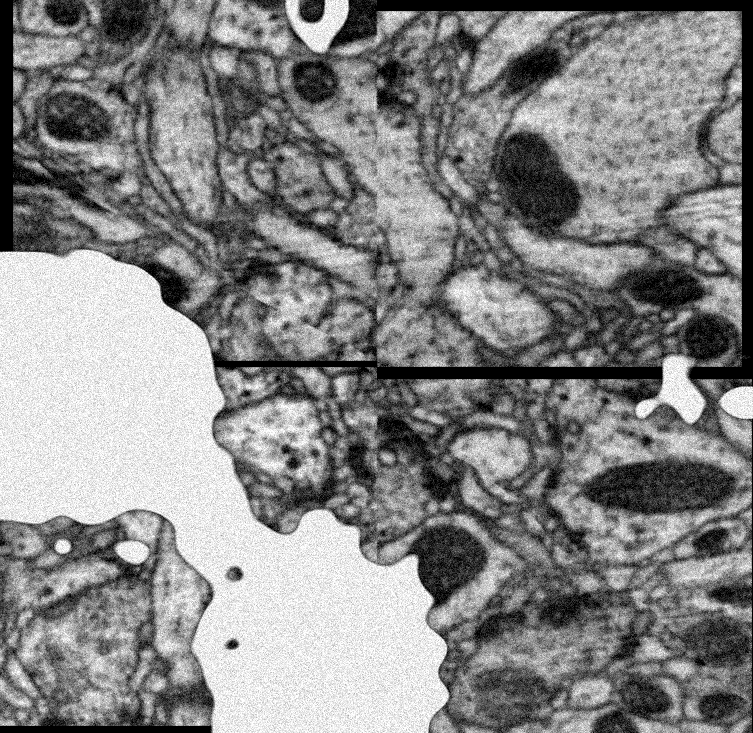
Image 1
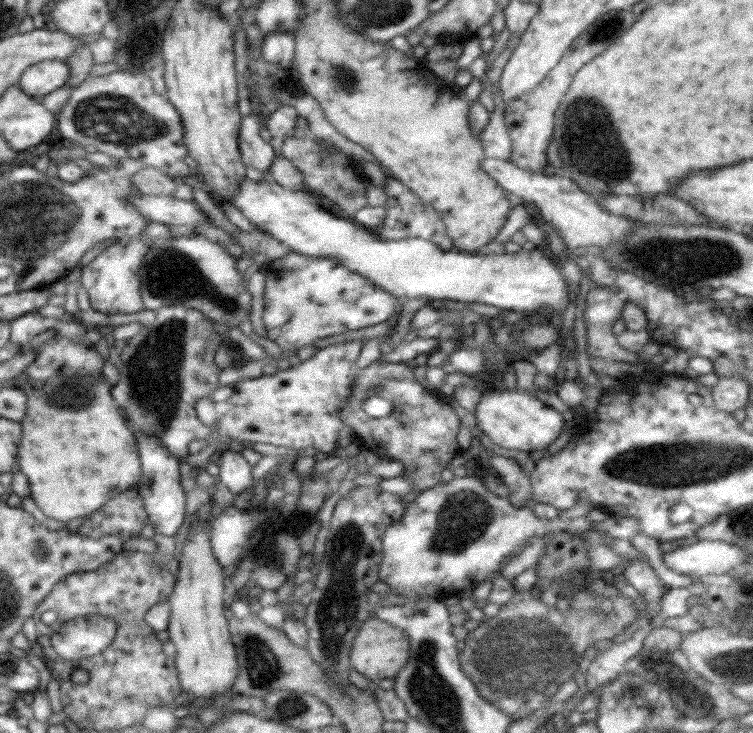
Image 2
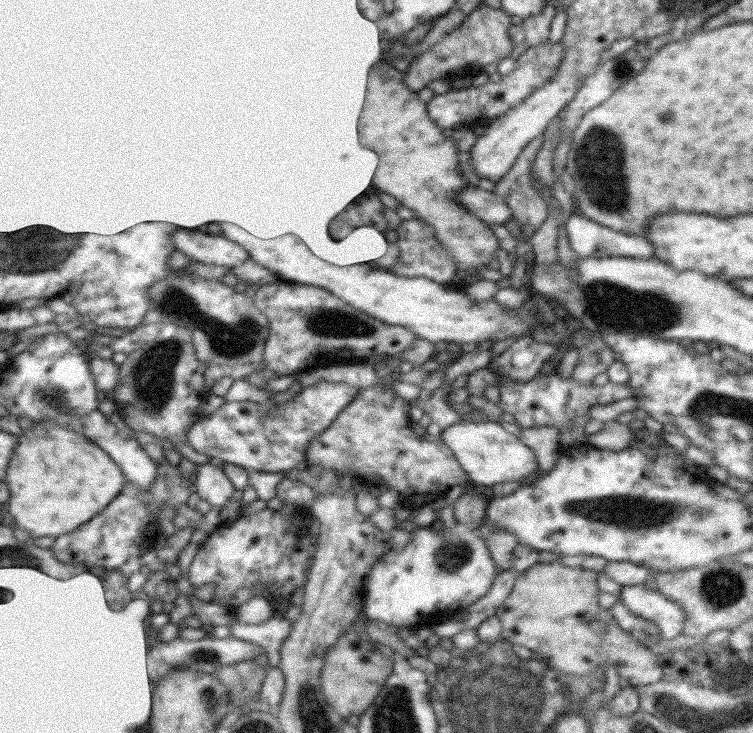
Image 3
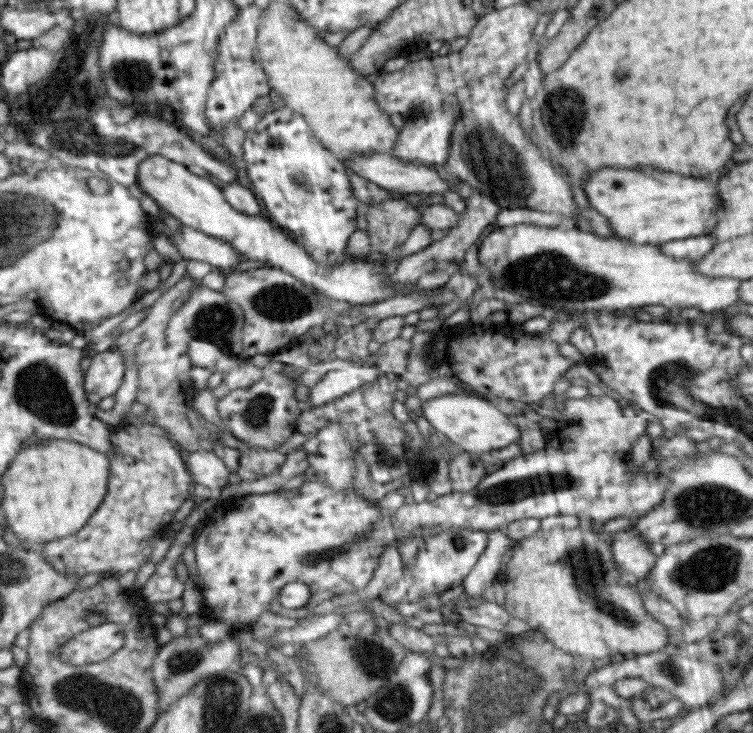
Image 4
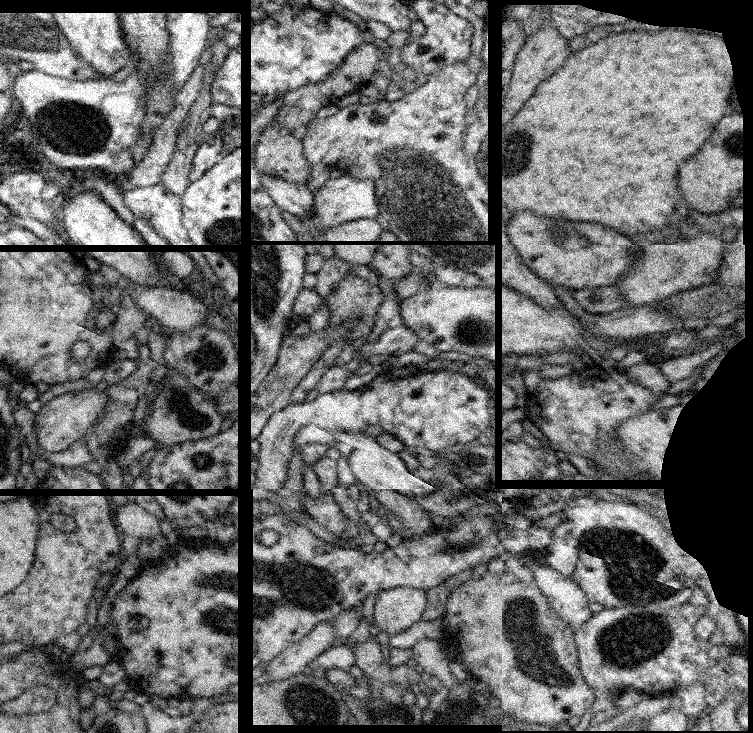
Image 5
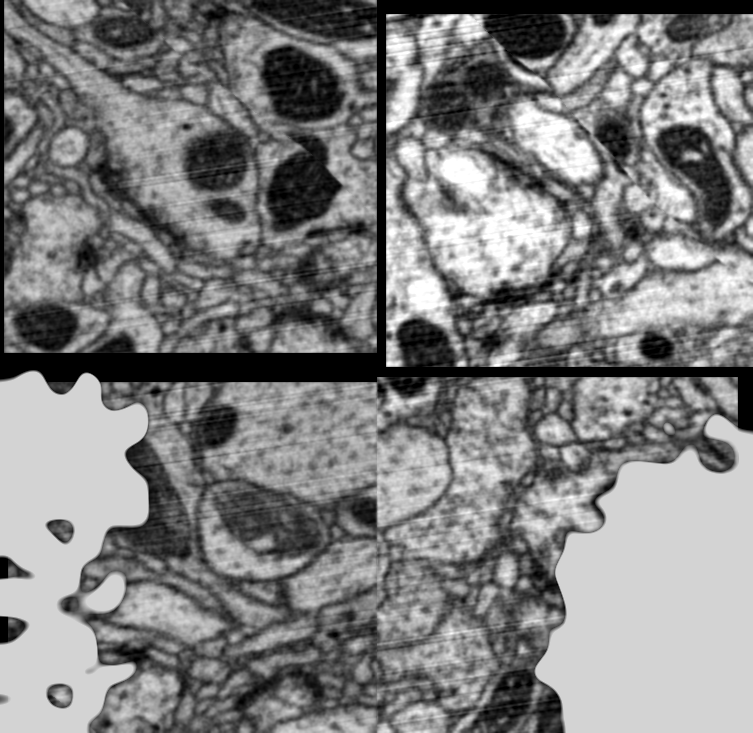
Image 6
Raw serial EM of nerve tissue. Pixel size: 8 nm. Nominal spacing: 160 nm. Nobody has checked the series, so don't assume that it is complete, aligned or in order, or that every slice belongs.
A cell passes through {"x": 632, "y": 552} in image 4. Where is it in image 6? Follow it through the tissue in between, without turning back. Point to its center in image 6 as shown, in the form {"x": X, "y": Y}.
{"x": 223, "y": 101}

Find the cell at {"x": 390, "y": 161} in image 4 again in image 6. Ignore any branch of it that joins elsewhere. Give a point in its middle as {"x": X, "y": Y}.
{"x": 728, "y": 90}

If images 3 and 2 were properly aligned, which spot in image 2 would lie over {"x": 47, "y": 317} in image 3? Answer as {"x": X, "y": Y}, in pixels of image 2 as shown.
{"x": 53, "y": 301}

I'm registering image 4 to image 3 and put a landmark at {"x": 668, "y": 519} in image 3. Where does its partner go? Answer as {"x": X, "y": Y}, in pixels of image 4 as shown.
{"x": 667, "y": 488}

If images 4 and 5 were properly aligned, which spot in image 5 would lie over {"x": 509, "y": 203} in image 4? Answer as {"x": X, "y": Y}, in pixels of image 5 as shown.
{"x": 451, "y": 257}

